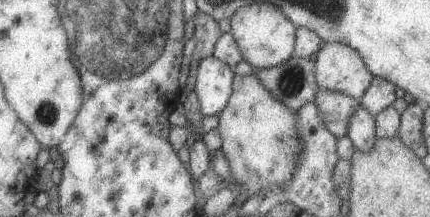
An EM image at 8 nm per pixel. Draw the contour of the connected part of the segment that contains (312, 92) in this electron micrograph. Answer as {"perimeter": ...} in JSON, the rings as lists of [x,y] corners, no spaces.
{"perimeter":[[[294,54],[276,67],[256,69],[256,74],[276,101],[283,101],[292,111],[297,112],[318,97],[316,62],[310,58]]]}

